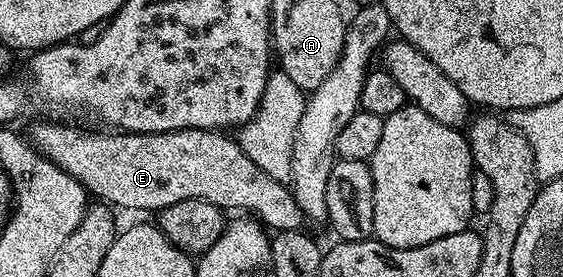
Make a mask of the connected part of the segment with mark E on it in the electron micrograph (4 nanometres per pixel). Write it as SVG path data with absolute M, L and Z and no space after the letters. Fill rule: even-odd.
M35 121L29 134L29 142L36 151L40 151L53 165L69 173L86 189L88 196L102 201L112 208L124 207L127 211L152 211L158 213L169 205L177 205L177 201L200 199L209 201L221 209L240 207L240 212L250 213L262 223L264 228L276 231L298 231L305 220L297 201L293 197L290 186L279 182L265 170L258 168L245 155L234 138L222 130L202 131L197 129L181 129L165 133L112 133L107 129L88 129L83 125L68 125L63 121Z

